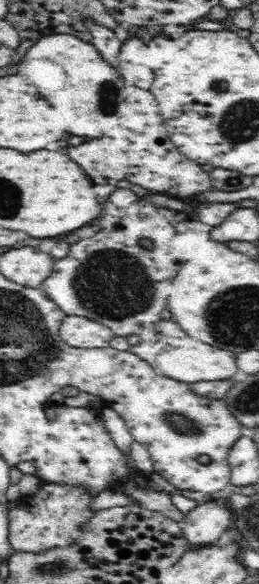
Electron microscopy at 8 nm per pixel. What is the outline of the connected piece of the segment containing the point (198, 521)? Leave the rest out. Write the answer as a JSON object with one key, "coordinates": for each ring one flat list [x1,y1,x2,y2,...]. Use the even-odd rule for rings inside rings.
{"coordinates":[[211,502,198,503,178,522,181,538,188,549,198,549,218,539,226,528,232,527,231,511]]}

